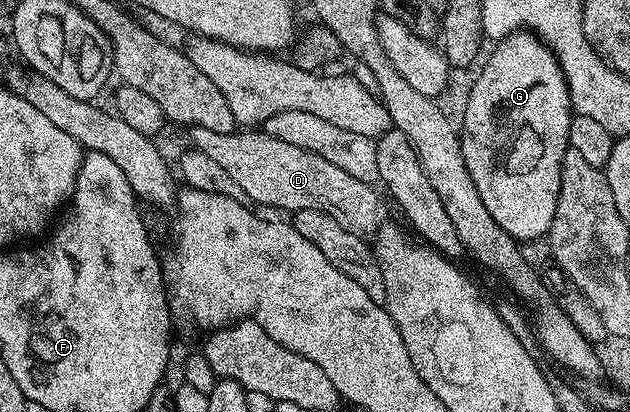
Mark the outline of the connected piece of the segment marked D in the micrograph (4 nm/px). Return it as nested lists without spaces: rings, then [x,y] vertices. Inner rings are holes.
[[[193,127],[191,132],[191,147],[202,154],[210,154],[210,158],[214,158],[214,162],[218,162],[226,174],[230,174],[230,178],[234,178],[234,182],[246,190],[253,205],[285,208],[288,214],[298,210],[322,210],[322,214],[330,214],[330,218],[334,218],[338,226],[350,230],[350,234],[365,238],[372,238],[384,224],[384,215],[390,204],[381,189],[358,182],[358,178],[346,174],[342,166],[326,162],[322,154],[302,150],[302,146],[290,146],[290,142],[282,142],[282,138],[270,138],[270,134],[262,130],[218,134],[218,130]]]

